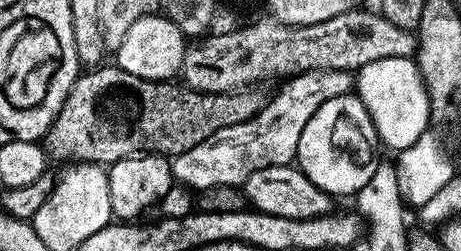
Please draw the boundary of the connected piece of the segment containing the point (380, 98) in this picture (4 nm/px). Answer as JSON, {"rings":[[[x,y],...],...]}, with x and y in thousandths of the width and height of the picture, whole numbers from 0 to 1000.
{"rings":[[[837,227],[783,267],[777,283],[777,375],[811,482],[826,574],[835,590],[852,586],[852,606],[866,610],[898,578],[933,506],[928,454],[939,414],[920,347],[911,271],[892,231]]]}

